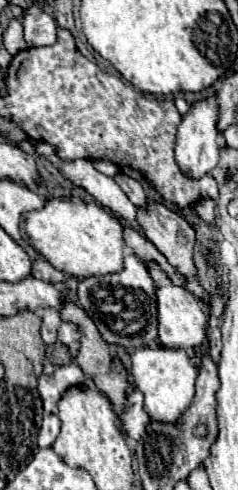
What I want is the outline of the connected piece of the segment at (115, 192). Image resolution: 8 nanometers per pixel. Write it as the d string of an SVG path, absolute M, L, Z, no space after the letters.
M38 142L36 152L40 156L44 156L52 166L56 166L66 180L70 180L74 186L84 188L88 194L92 194L96 198L98 204L112 210L118 218L126 220L134 230L142 232L142 228L138 226L138 220L136 220L136 206L128 200L128 196L122 192L122 188L112 178L100 174L92 166L90 160L82 160L82 158L62 160L58 156L58 152L54 150L54 146L50 146L46 142Z

